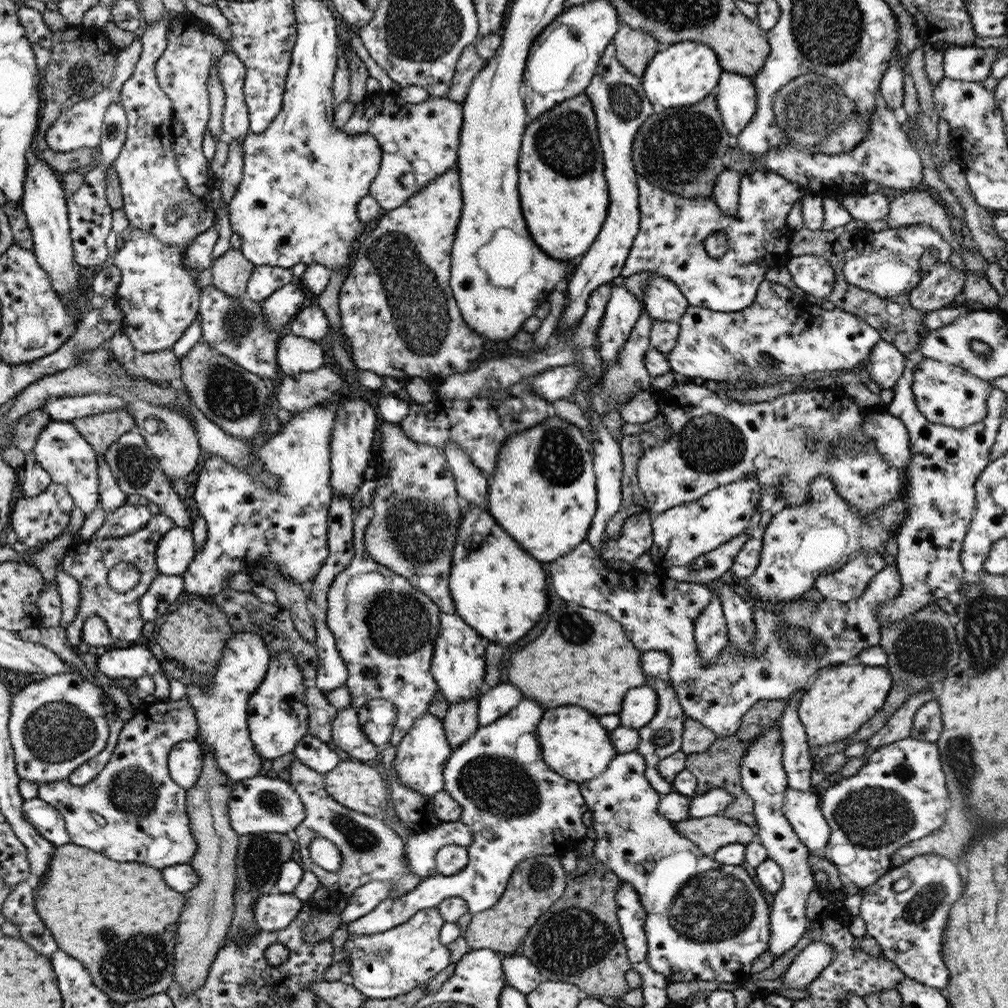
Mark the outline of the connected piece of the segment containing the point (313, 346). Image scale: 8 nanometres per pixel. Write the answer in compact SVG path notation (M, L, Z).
M283 333L278 344L279 368L282 376L313 372L325 364L324 350L315 340Z

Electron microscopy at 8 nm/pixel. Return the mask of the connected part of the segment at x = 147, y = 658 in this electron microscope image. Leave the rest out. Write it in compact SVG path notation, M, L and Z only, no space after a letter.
M118 645L98 656L96 668L111 679L152 676L161 671L161 664L143 645Z

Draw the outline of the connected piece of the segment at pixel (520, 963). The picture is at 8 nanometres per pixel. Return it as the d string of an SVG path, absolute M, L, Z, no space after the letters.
M510 954L502 959L502 968L506 983L522 994L527 995L544 982L536 965L524 955Z

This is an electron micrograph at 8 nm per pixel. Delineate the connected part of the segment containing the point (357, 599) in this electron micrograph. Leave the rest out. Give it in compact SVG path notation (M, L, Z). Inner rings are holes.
M370 507L353 511L353 545L355 555L350 564L336 575L327 594L326 622L330 632L334 635L336 649L349 672L345 684L351 691L352 707L365 706L373 698L383 698L391 702L397 710L397 719L389 744L398 746L400 741L408 734L412 725L423 714L429 712L430 703L443 696L439 684L431 673L431 658L433 657L434 644L440 628L439 614L441 610L426 594L410 584L403 576L392 572L386 565L376 561L365 547L367 527L375 516ZM373 674L373 678L367 676Z

